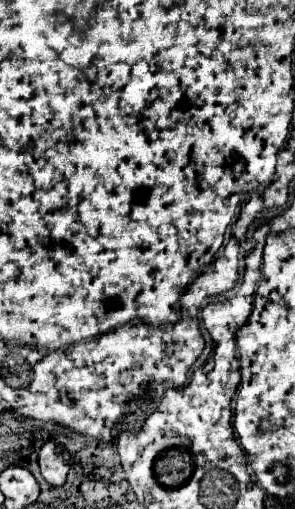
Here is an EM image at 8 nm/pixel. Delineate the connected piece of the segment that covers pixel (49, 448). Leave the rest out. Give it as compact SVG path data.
M54 442L44 444L40 450L38 464L42 470L42 478L50 486L62 486L66 482L66 474L70 470L70 456L68 456L66 448L62 448Z

